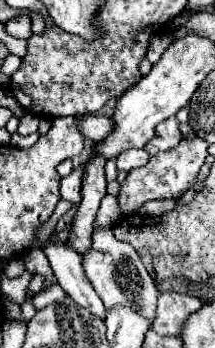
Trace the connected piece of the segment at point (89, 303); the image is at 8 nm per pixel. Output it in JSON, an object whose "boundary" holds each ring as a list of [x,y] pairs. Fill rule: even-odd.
{"boundary":[[[47,242],[47,246],[43,250],[51,262],[57,284],[67,292],[67,296],[71,296],[75,304],[83,306],[91,314],[105,320],[107,310],[101,302],[101,298],[97,298],[97,292],[93,290],[91,282],[87,280],[87,276],[83,272],[83,266],[81,266],[83,258],[73,254],[73,250],[67,250],[67,244]]]}

